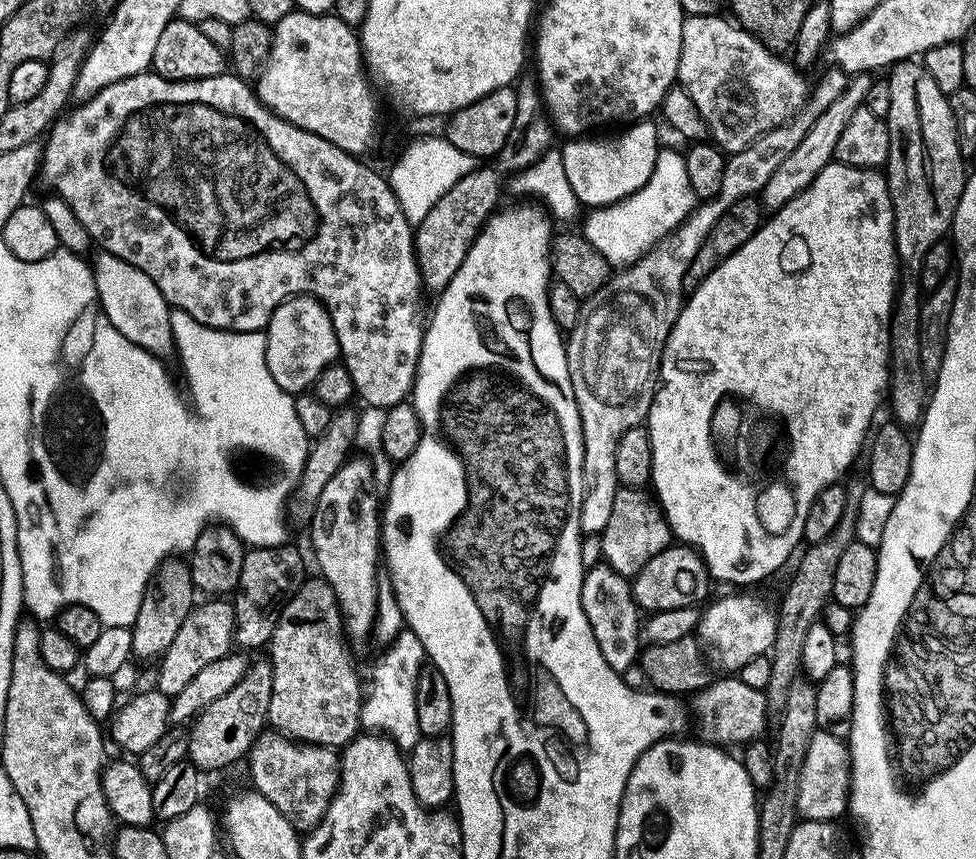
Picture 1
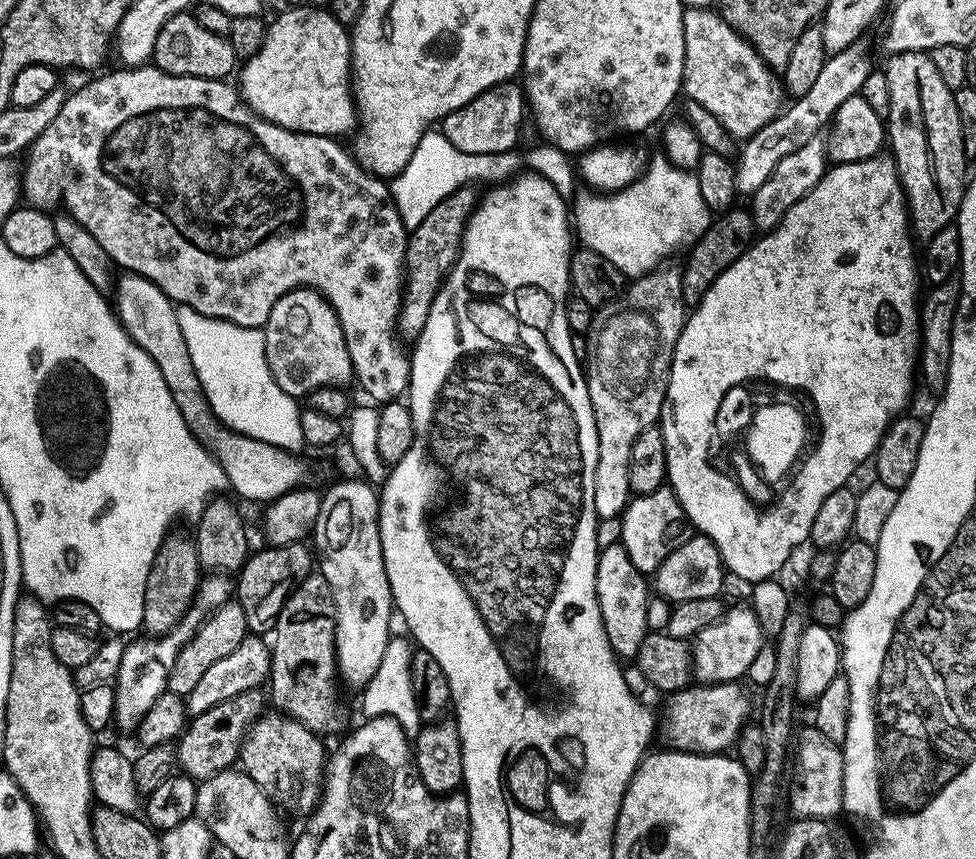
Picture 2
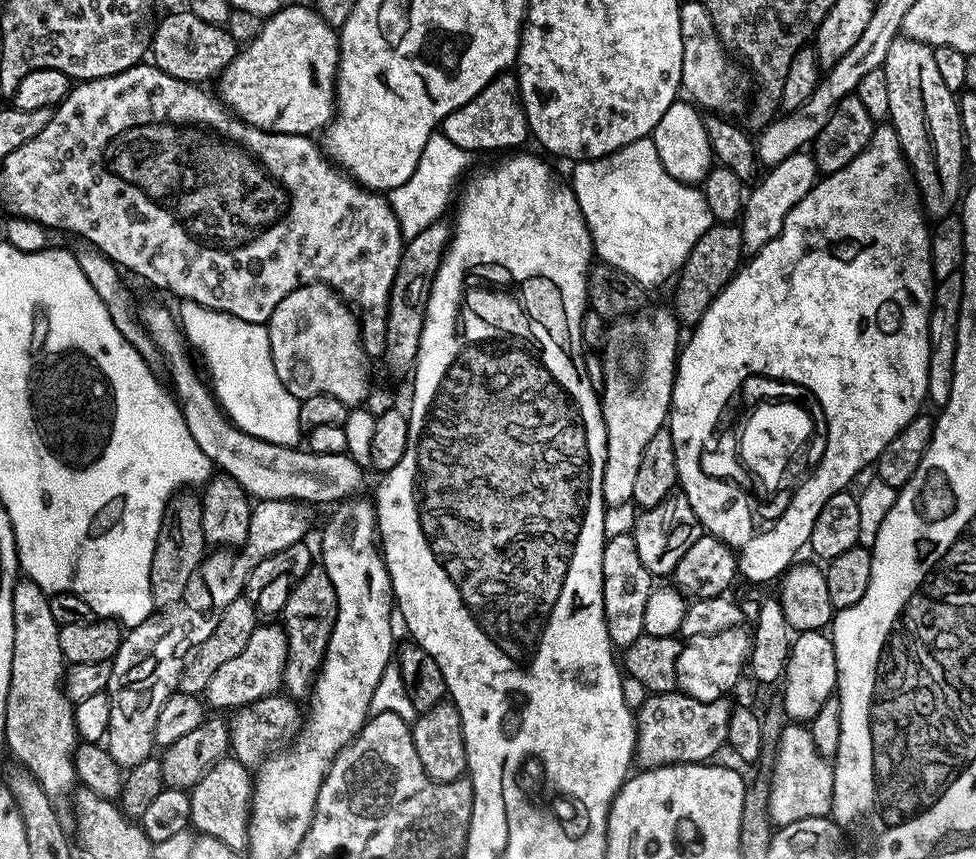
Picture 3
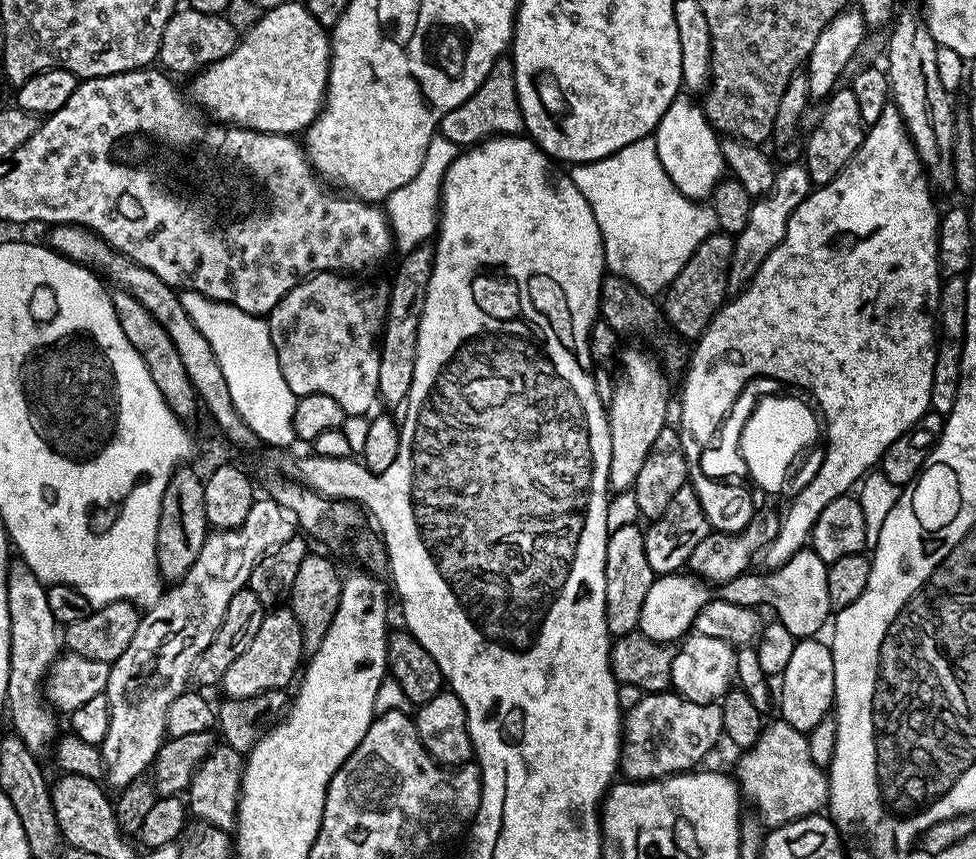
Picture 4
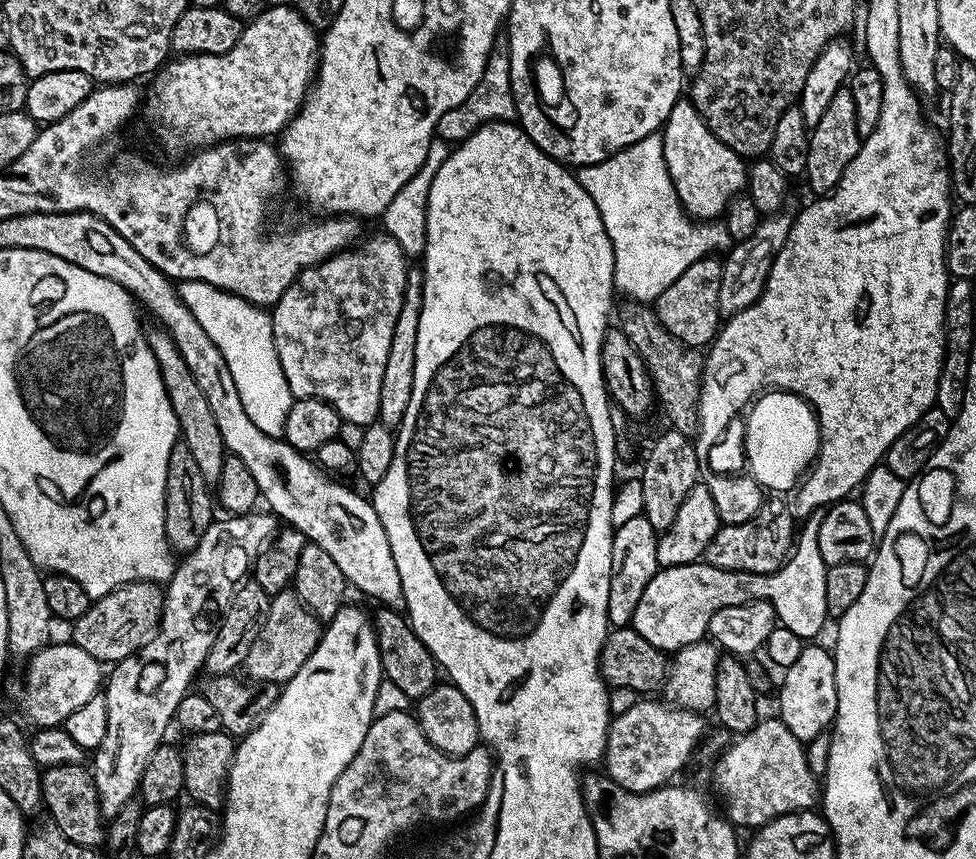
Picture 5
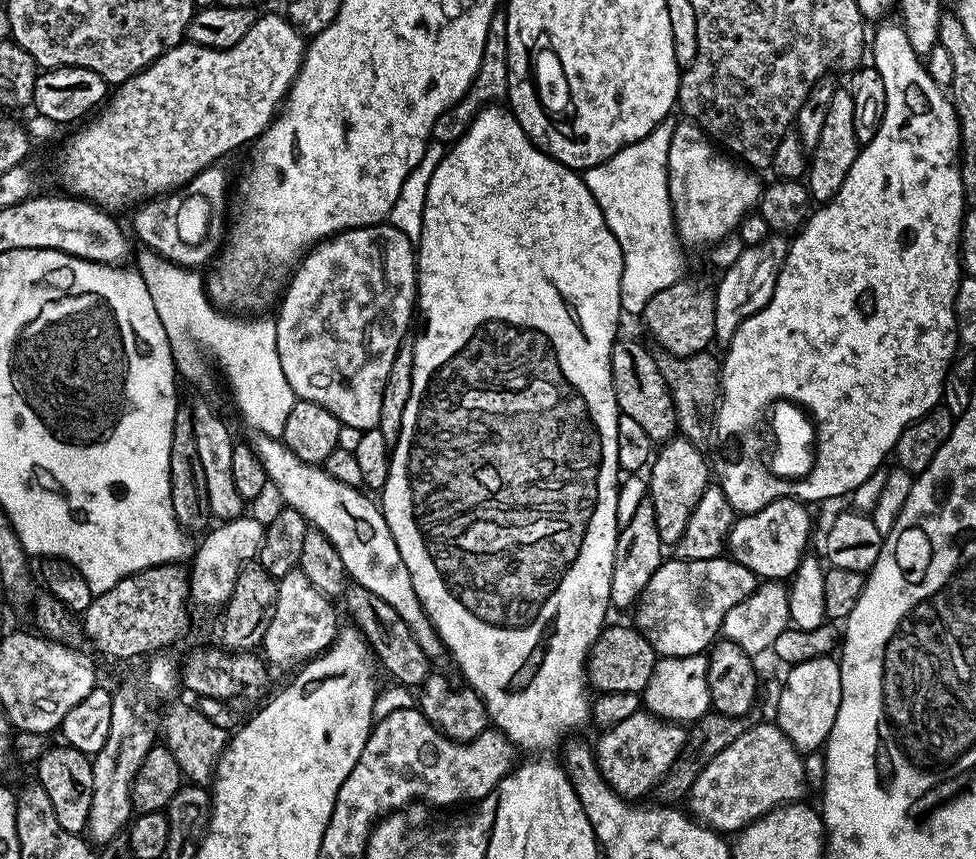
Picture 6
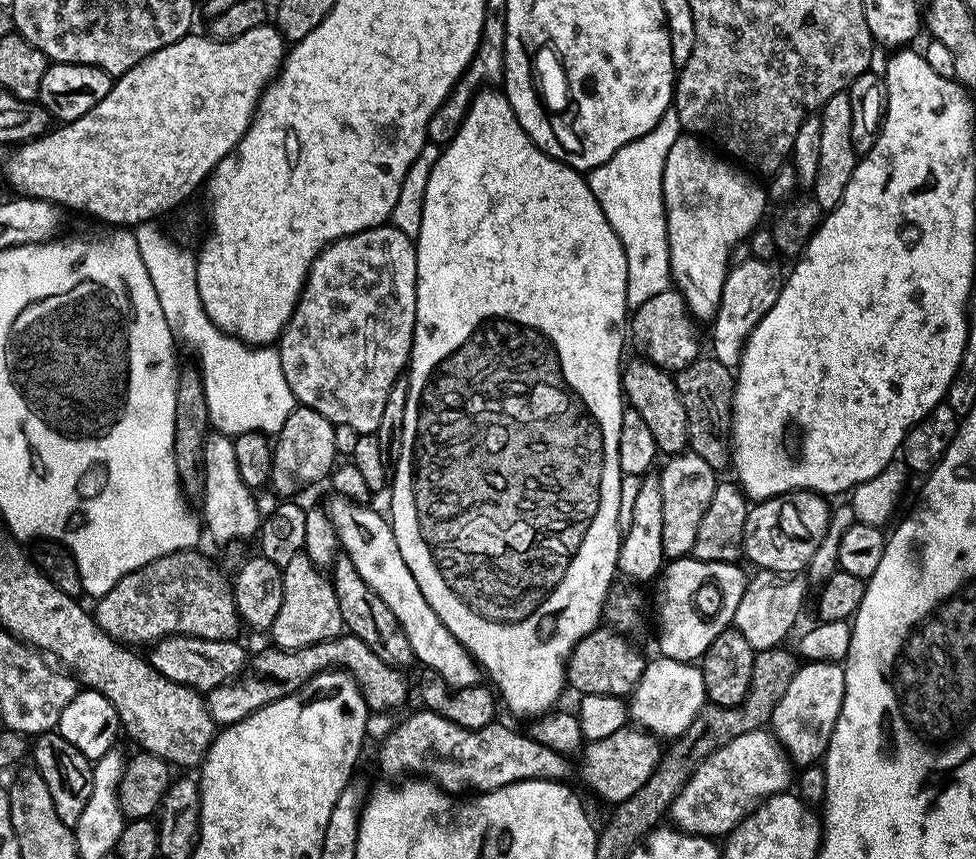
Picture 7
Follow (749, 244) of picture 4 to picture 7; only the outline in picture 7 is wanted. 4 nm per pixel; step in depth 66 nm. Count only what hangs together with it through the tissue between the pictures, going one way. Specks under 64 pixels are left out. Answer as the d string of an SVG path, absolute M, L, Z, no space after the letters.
M751 259L741 264L732 264L728 270L728 277L722 286L722 298L716 315L710 321L712 327L712 352L711 355L722 366L735 369L740 363L740 355L744 343L750 338L754 326L774 306L780 293L782 272L775 268L771 260Z

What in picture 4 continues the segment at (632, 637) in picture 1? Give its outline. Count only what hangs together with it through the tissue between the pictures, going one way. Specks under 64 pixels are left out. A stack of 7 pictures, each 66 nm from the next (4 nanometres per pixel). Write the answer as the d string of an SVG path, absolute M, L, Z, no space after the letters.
M632 524L613 527L606 546L606 626L609 637L625 636L639 629L642 602L646 602L646 590L650 590L653 579L650 562L646 562L644 532Z

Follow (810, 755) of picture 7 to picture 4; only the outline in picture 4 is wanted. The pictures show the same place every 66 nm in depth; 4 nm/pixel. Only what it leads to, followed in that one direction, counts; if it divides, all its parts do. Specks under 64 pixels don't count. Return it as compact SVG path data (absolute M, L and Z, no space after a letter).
M820 638L797 639L794 654L790 654L790 662L786 662L786 670L780 682L779 719L805 734L814 730L814 726L818 726L818 722L825 720L833 711L836 699L831 647L825 641L823 644Z

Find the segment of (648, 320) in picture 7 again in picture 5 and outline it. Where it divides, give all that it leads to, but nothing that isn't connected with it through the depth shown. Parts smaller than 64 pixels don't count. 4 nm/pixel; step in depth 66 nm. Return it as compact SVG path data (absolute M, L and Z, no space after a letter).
M715 255L702 258L686 270L654 301L654 311L658 322L675 340L681 340L689 348L703 349L716 339L722 327L722 317L718 306L718 290L722 282L724 265Z

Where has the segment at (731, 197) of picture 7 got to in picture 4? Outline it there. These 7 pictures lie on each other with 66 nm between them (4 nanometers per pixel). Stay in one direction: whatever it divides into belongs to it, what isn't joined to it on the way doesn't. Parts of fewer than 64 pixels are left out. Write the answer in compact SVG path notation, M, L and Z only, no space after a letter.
M688 94L672 99L666 114L662 114L658 122L654 139L658 158L679 192L694 201L704 202L713 195L717 184L725 179L726 165L720 149L721 137L709 124L703 107L691 99L695 100Z

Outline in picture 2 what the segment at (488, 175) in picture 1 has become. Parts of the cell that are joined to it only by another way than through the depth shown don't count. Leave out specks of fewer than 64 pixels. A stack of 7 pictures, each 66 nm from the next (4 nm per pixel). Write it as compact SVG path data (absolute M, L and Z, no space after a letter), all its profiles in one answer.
M465 186L447 196L430 214L422 220L422 226L411 229L408 232L408 245L404 251L404 267L402 269L402 287L400 290L400 308L396 311L396 327L401 341L409 340L415 342L420 339L422 330L426 326L426 318L430 318L430 306L434 298L440 292L440 286L444 283L447 275L456 263L456 256L460 253L461 241L464 238L464 225L468 223L468 217L472 215L477 207L478 200L472 197L471 187Z

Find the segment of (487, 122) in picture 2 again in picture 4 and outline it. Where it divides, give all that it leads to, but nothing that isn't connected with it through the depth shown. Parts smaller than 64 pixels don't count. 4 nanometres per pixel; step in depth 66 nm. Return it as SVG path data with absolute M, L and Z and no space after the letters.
M501 58L490 70L490 74L454 110L450 110L442 118L438 132L450 142L458 146L471 146L479 144L481 140L489 139L493 136L519 136L525 131L522 110L518 100L518 90L516 89L516 75L511 59Z

